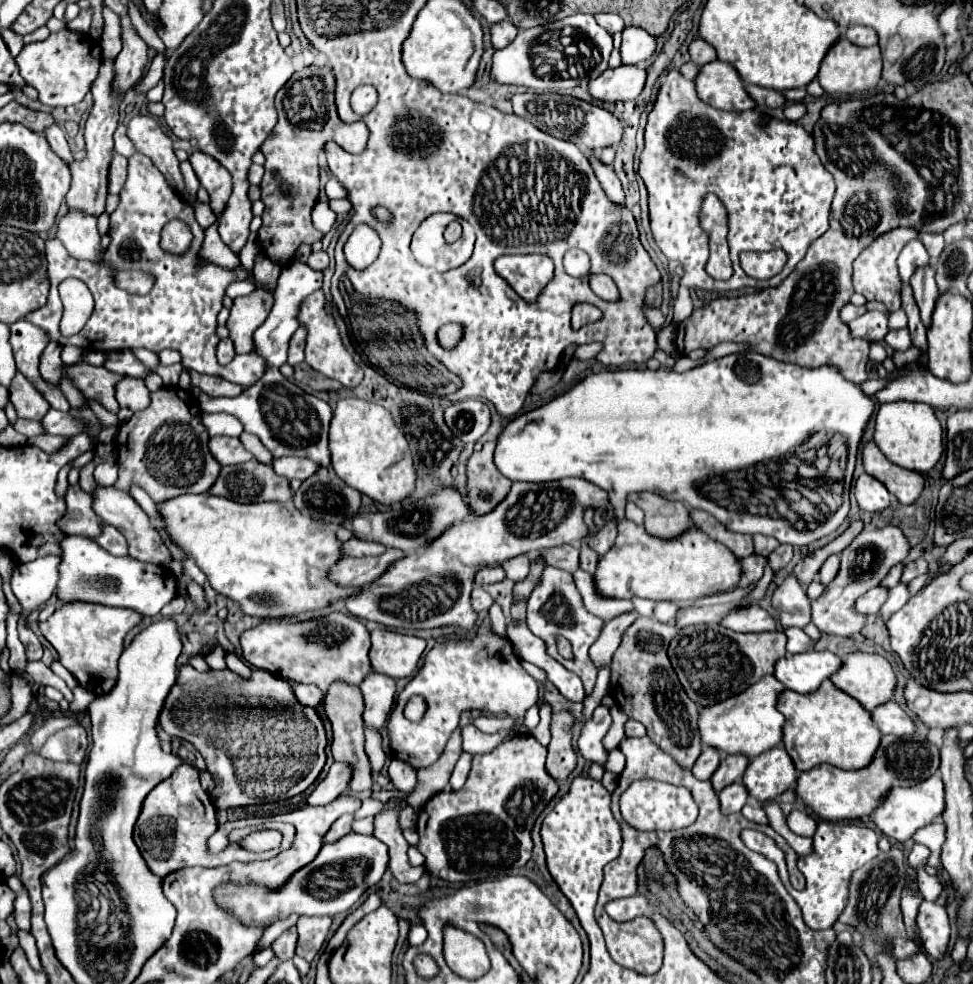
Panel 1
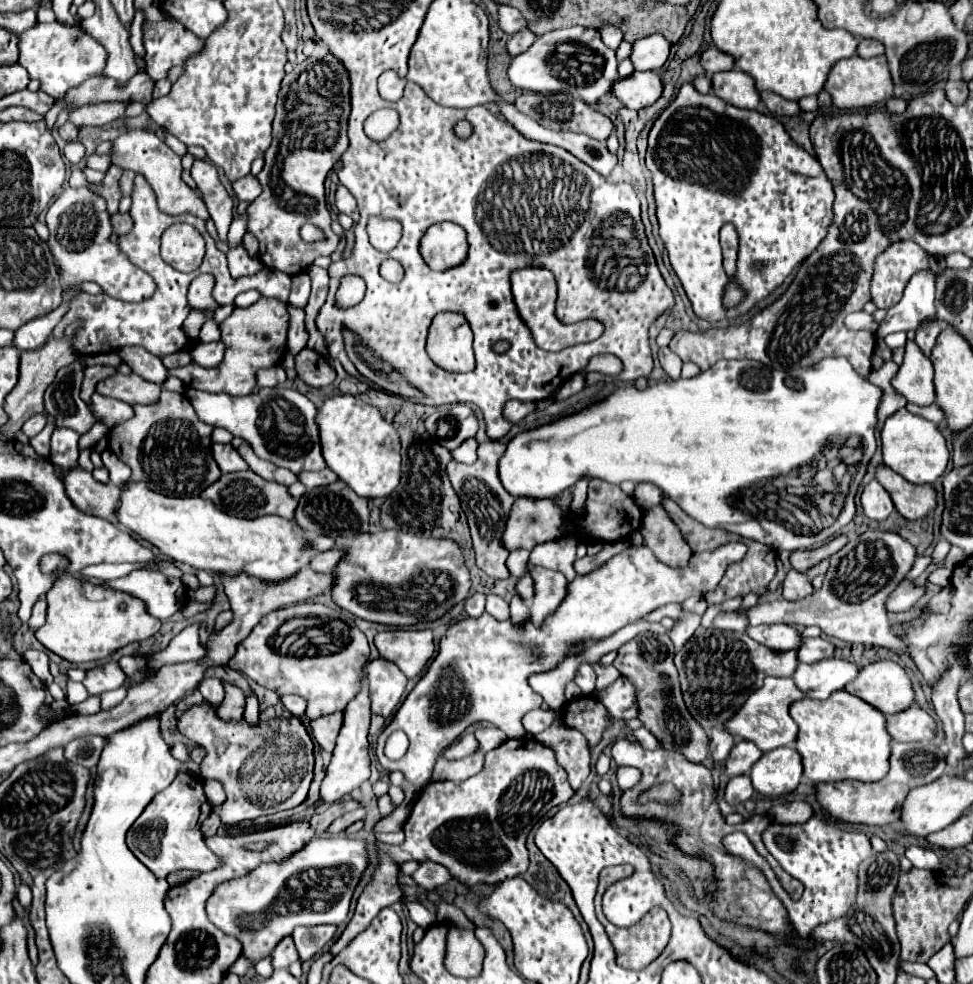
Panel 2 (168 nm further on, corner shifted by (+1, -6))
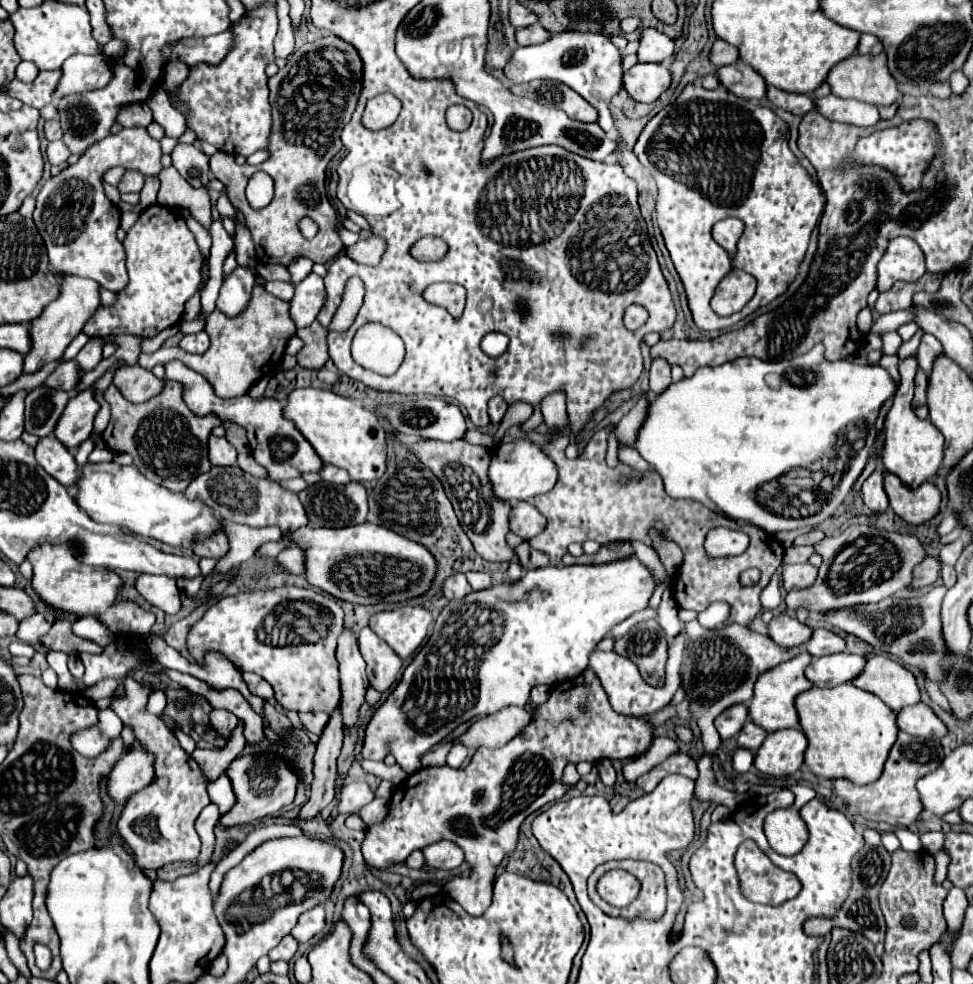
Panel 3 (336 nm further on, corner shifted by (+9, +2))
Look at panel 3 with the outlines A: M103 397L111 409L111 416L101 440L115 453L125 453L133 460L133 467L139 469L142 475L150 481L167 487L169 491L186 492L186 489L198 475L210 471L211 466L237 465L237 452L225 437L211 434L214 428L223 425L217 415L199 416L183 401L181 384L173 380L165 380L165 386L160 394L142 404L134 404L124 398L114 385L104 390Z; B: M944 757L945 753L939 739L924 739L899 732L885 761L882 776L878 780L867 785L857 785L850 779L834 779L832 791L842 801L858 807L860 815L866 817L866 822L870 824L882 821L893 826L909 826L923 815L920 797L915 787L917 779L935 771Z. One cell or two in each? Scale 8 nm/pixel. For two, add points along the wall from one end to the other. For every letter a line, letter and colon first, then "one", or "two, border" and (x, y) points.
A: two, border (210, 433), (207, 438), (207, 448), (208, 460), (211, 465)
B: one

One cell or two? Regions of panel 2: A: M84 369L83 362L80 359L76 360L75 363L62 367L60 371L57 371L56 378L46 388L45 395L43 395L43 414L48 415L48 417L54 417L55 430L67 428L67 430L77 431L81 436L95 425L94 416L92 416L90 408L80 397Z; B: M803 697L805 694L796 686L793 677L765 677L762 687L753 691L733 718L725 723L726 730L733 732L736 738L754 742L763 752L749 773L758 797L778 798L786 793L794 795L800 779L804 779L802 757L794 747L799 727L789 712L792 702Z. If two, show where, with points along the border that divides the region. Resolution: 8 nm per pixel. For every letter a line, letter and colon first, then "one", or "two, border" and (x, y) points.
A: one
B: two, border (793, 746), (777, 746), (763, 752)

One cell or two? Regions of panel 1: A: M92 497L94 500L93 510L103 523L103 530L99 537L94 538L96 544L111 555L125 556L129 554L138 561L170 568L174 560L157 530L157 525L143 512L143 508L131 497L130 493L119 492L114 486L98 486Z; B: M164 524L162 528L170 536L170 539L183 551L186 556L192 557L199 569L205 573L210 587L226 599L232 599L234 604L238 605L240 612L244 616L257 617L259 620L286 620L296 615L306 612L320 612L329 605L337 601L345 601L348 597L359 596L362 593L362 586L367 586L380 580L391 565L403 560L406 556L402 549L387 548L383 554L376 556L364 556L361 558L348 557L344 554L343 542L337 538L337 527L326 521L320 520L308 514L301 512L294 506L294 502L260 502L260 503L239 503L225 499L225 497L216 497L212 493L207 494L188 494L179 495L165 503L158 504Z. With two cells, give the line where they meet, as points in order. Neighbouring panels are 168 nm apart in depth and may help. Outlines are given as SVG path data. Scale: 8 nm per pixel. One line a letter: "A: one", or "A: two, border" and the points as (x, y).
A: two, border (103, 524), (112, 524), (124, 536), (128, 553)
B: two, border (346, 557), (343, 557), (330, 570), (329, 577), (341, 585), (361, 586)

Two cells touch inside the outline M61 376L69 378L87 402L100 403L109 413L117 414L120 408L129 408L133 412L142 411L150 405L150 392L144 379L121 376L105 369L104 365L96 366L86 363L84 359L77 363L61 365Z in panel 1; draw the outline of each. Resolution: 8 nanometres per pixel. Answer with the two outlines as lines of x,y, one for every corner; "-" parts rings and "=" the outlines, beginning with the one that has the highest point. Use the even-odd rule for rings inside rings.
82,359
73,364
63,362
61,376
72,381
85,401
100,403
109,413
119,413
120,406
114,397
114,387
122,378
121,375
105,369
104,365
90,365
=
122,376
114,387
114,397
120,408
129,408
133,412
142,411
150,405
150,392
145,385
144,379

